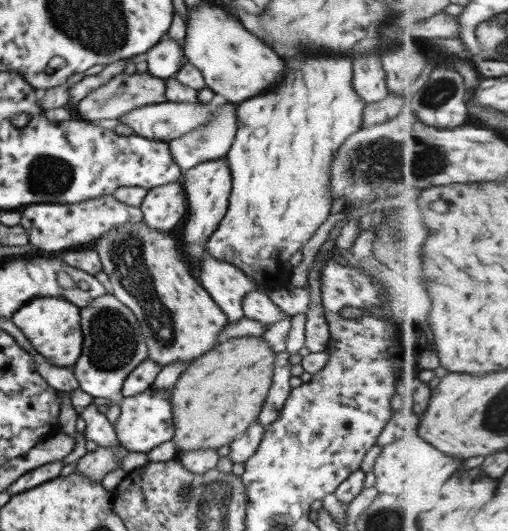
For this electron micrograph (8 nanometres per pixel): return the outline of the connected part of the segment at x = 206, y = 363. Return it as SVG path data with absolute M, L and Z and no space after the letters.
M263 336L230 338L218 343L202 356L187 365L170 390L172 393L172 398L170 398L172 417L174 417L174 426L176 427L171 440L176 445L178 456L186 451L196 451L196 449L218 449L234 441L250 427L252 422L257 421L270 386L272 386L273 362L276 352L272 350Z

